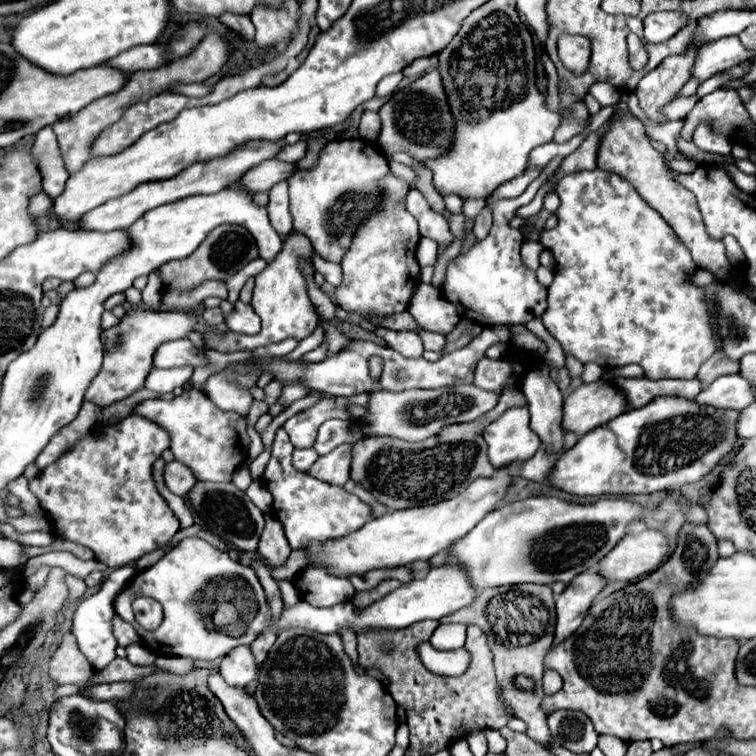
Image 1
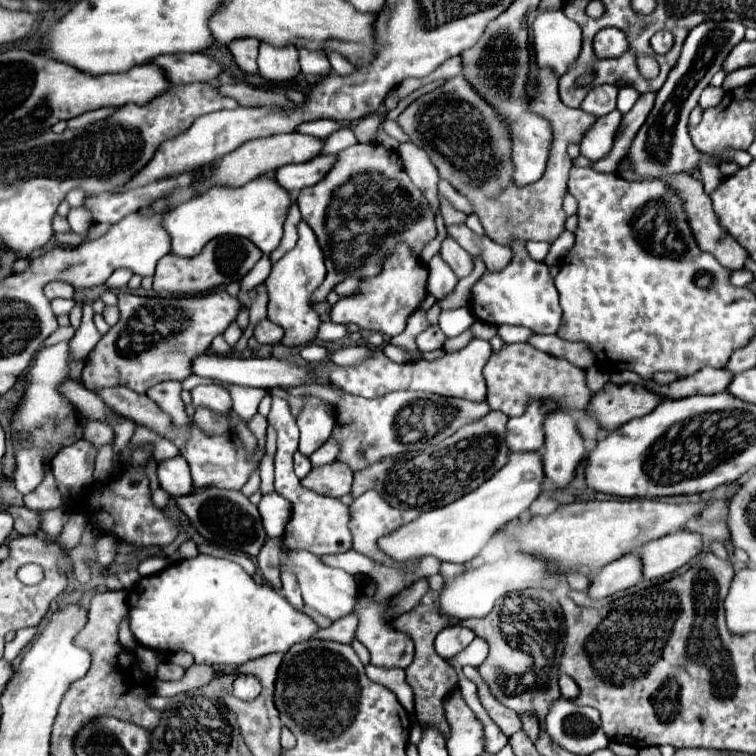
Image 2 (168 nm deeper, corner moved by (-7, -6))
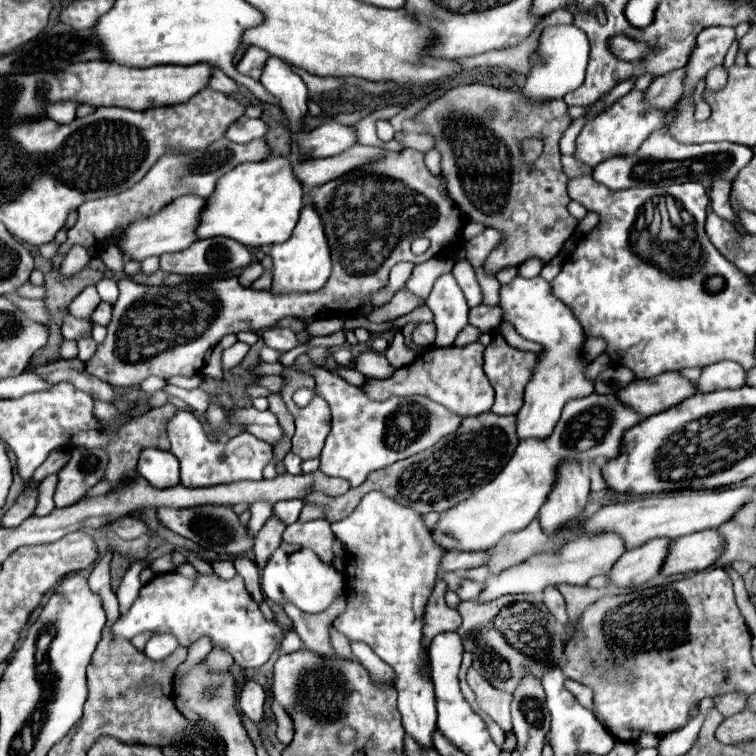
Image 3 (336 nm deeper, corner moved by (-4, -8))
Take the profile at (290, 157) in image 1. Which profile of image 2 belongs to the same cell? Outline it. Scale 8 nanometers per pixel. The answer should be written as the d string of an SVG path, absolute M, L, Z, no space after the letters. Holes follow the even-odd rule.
M340 128L340 130L332 132L332 134L326 138L324 148L322 148L320 154L338 154L338 150L344 150L346 146L352 146L352 144L356 144L356 142L358 142L358 140L356 140L356 136L354 136L354 132L352 132L350 128Z

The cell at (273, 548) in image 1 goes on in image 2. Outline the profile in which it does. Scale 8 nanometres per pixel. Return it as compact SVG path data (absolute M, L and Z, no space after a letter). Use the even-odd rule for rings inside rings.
M288 570L282 572L282 594L284 594L284 598L292 606L296 606L298 610L302 610L302 596L300 596L300 590L298 590L298 582L296 582L294 574L288 572Z

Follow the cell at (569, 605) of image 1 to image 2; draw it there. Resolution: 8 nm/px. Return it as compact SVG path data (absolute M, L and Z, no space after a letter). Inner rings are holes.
M626 554L618 562L612 562L610 566L604 566L600 574L592 580L588 588L588 596L592 600L600 600L606 596L612 596L620 590L632 588L642 580L642 564L638 564L638 554Z

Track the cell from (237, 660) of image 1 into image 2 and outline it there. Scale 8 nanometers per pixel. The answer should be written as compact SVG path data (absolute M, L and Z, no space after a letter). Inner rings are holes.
M240 674L236 680L234 680L234 690L232 694L240 700L252 700L260 694L262 686L258 682L258 678L254 678L252 674Z

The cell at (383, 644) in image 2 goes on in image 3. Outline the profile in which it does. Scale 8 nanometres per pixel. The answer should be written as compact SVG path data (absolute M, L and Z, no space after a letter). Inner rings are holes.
M369 492L363 496L359 506L347 518L331 524L335 536L345 544L345 592L347 610L335 620L335 630L345 634L349 640L363 640L371 650L395 670L395 688L399 692L399 712L403 716L405 732L411 734L421 746L433 746L433 730L437 724L435 712L435 690L425 668L429 666L429 654L423 646L423 614L427 600L435 588L441 558L447 554L439 542L435 542L431 530L425 526L423 516L391 498L383 492Z

